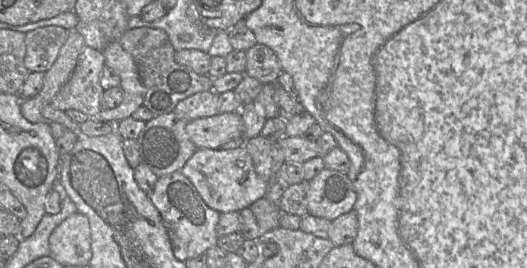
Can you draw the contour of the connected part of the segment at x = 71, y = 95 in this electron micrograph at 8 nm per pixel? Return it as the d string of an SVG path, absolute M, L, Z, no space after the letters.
M85 46L78 58L76 68L50 104L55 109L74 109L93 116L101 110L100 100L104 92L100 76L105 66L102 51Z

